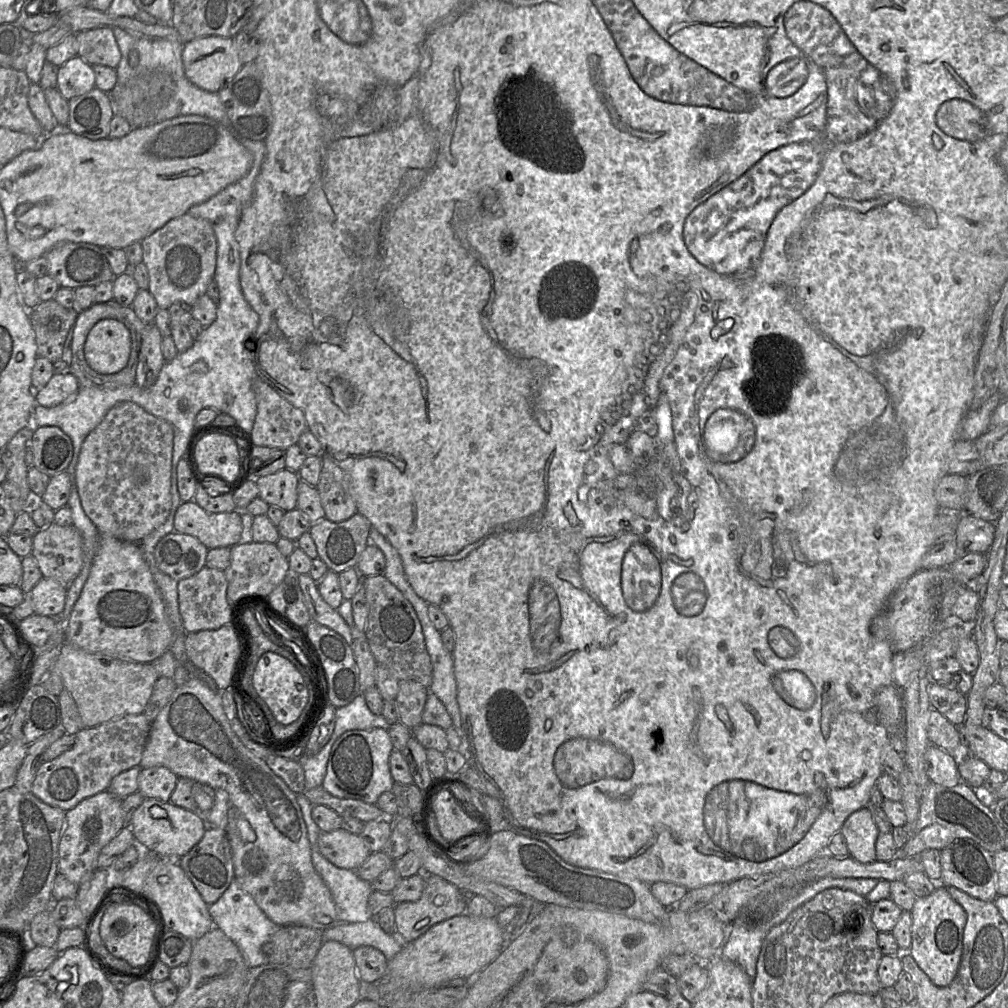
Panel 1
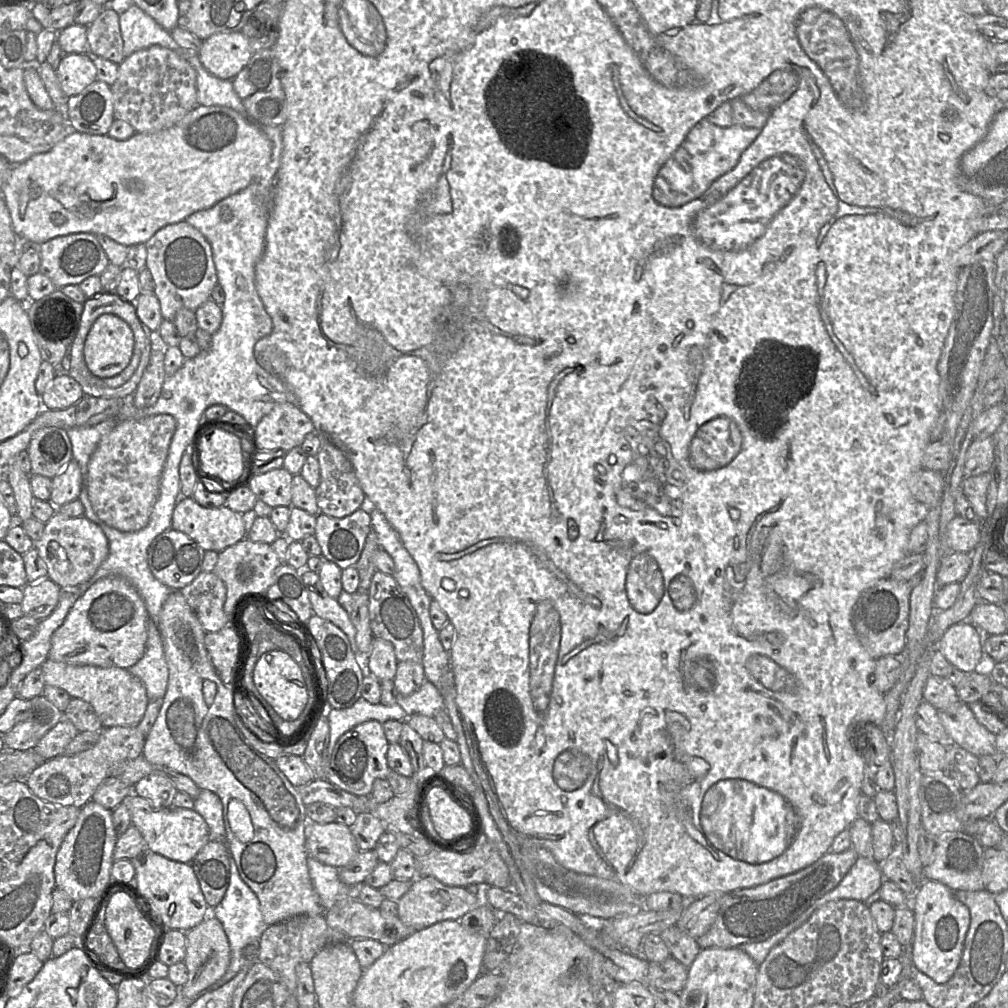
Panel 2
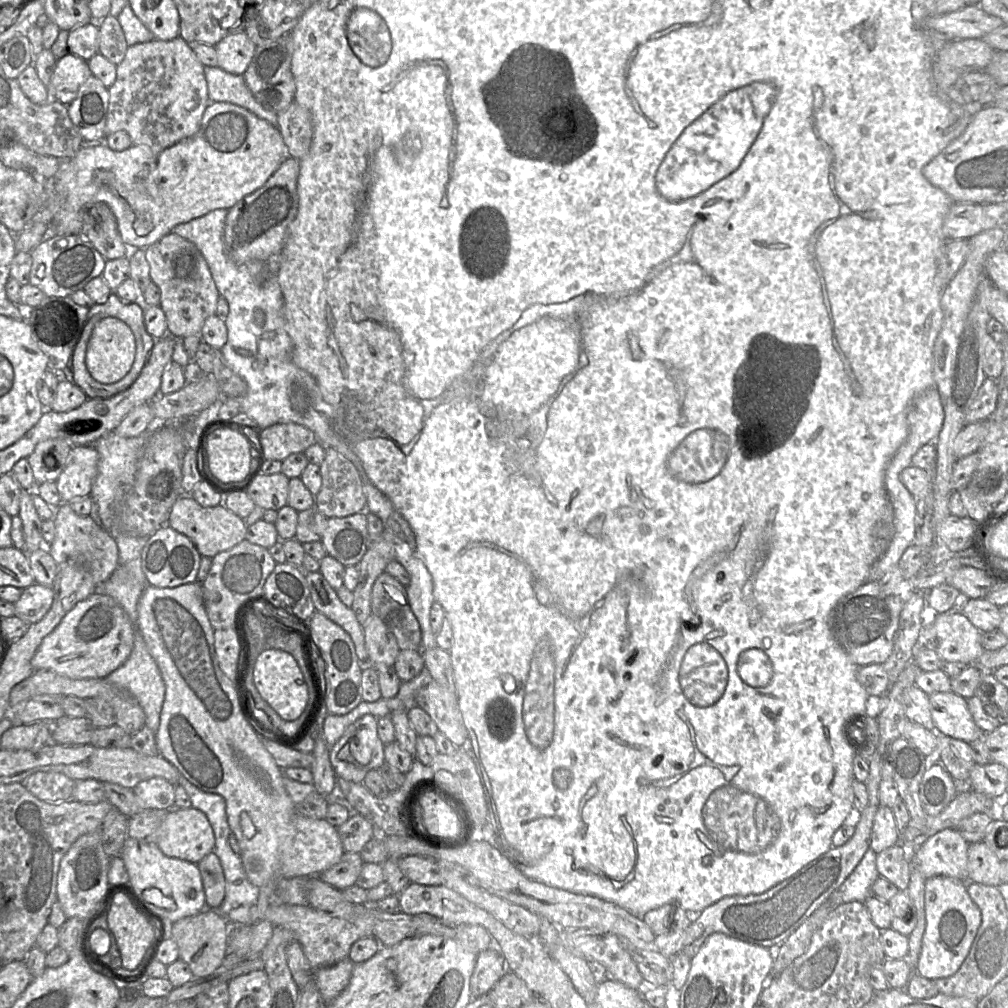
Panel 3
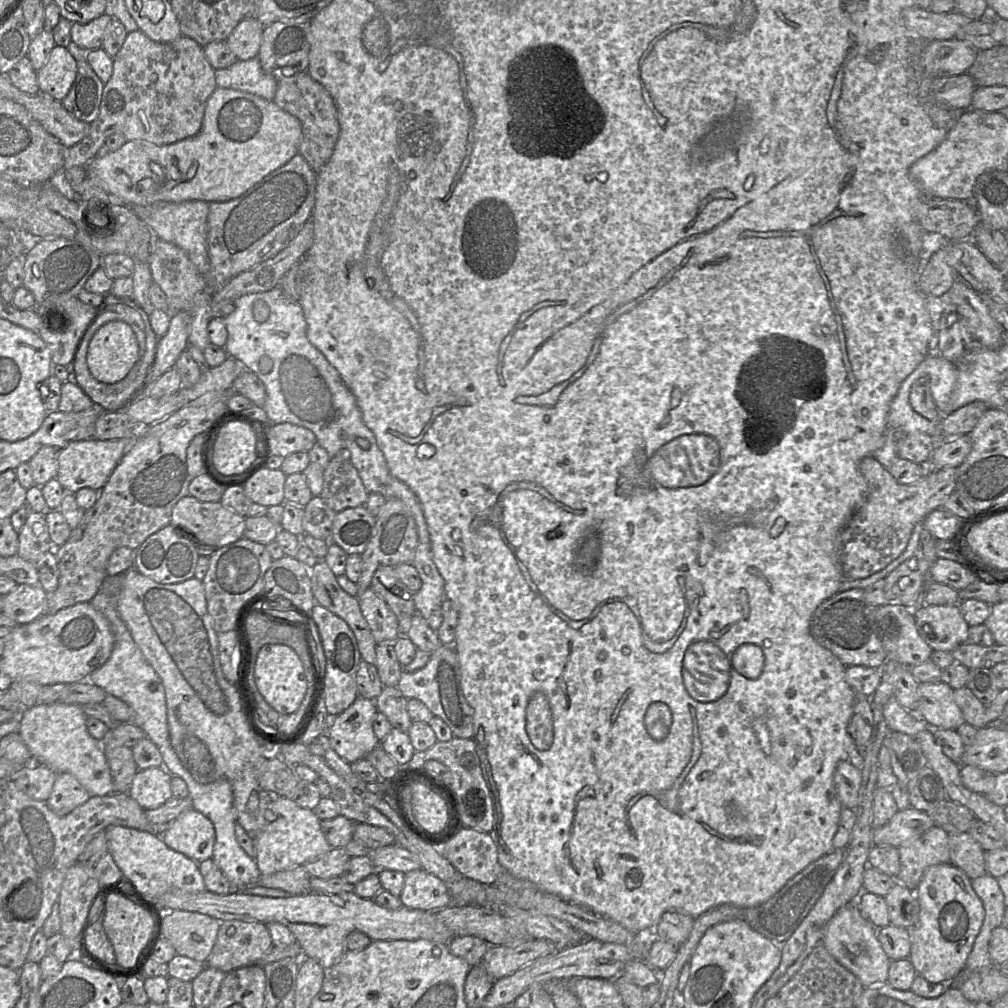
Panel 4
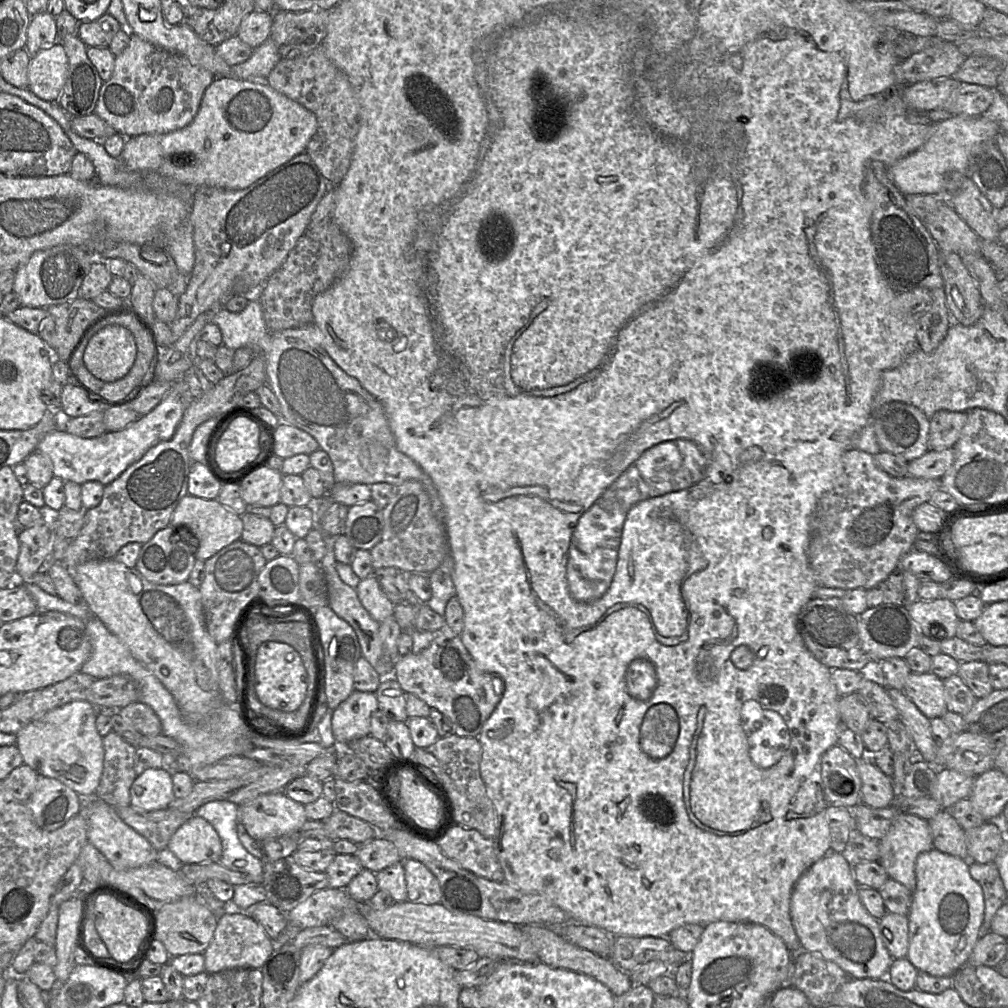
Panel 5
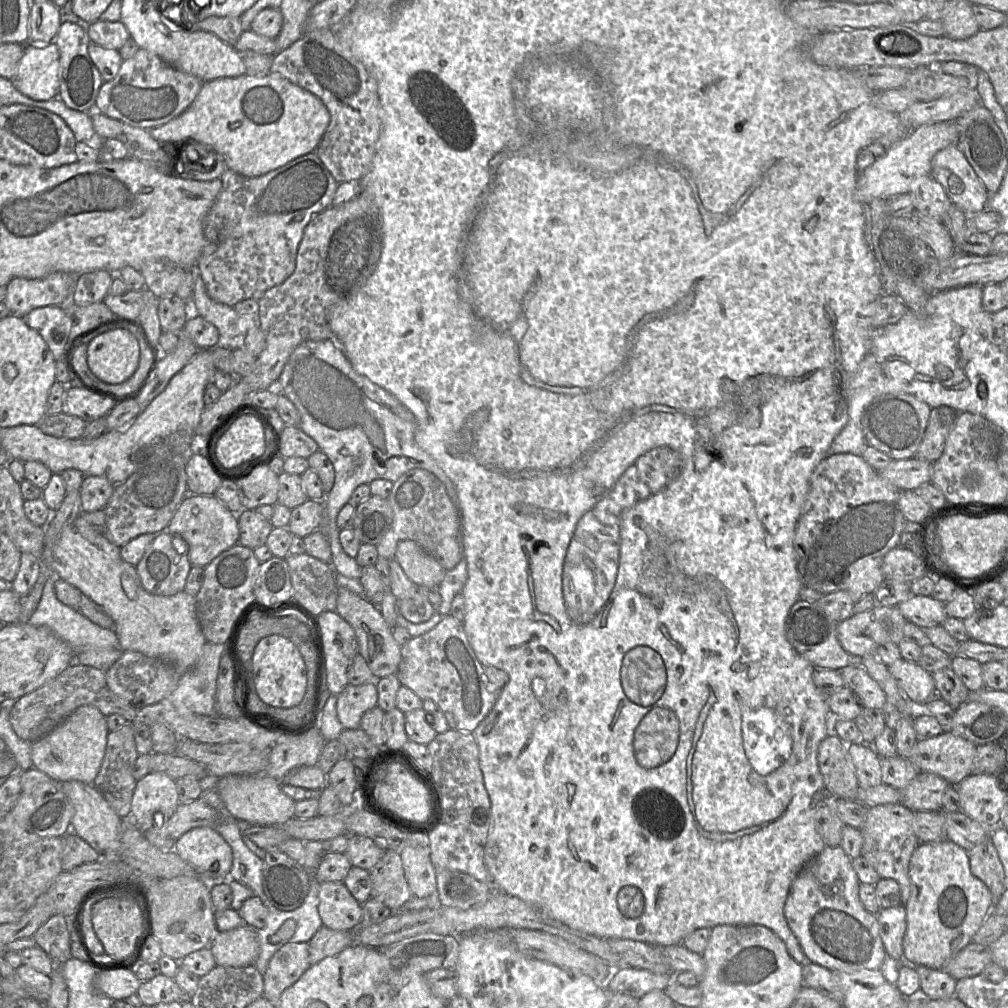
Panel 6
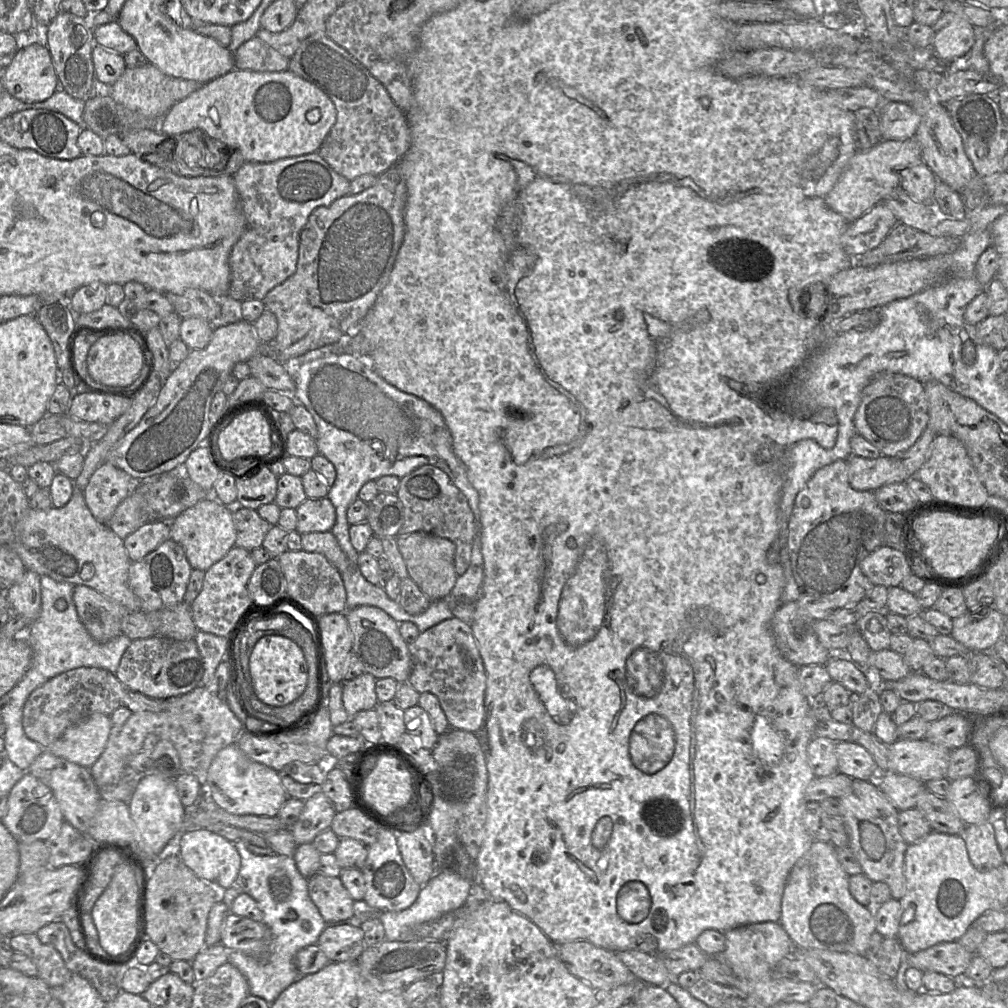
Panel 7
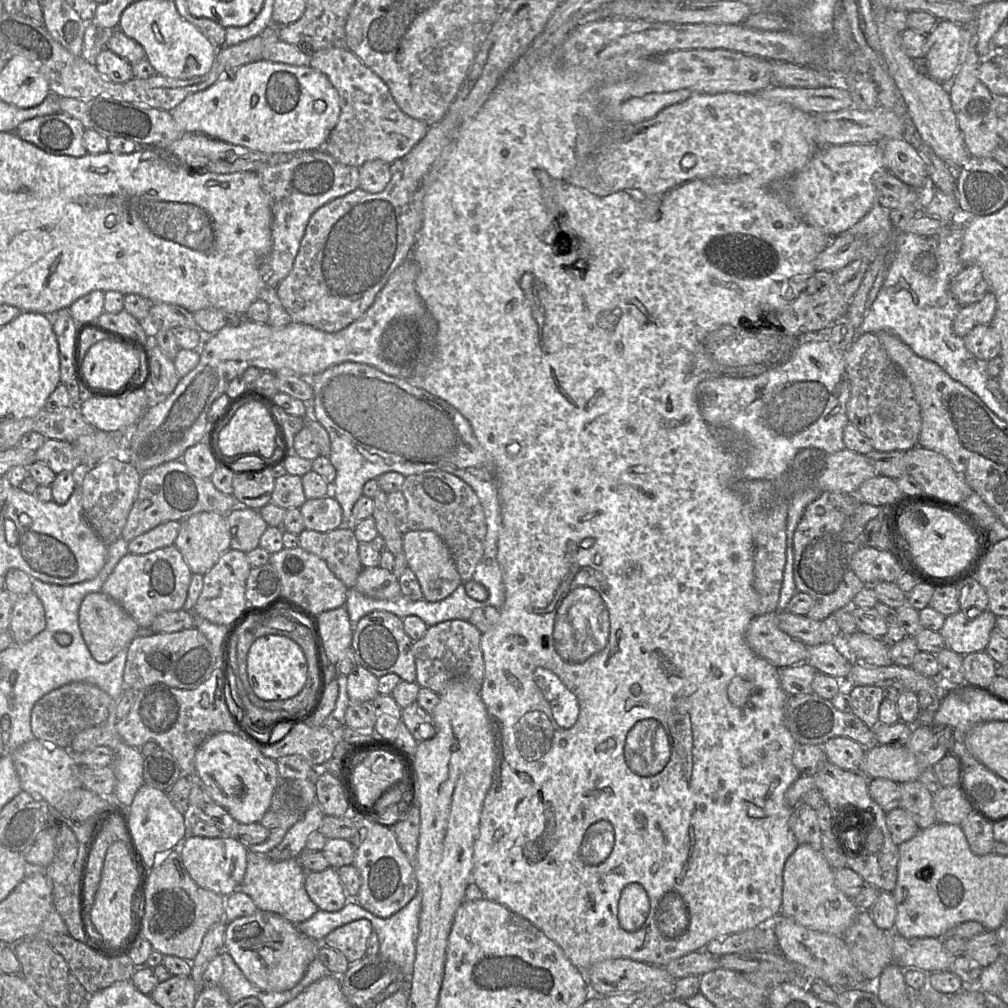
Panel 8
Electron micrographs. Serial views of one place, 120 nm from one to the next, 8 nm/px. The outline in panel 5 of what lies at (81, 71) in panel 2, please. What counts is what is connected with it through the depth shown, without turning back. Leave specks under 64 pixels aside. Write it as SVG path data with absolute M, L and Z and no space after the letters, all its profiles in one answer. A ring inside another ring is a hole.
M60 42L54 43L50 48L41 49L30 59L28 89L45 101L58 103L67 69L68 58Z

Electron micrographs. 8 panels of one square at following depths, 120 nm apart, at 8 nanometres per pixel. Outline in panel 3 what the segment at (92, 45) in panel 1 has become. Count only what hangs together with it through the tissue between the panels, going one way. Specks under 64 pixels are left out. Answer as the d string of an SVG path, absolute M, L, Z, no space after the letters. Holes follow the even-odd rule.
M111 14L98 23L98 53L117 66L124 59L128 48L122 27Z

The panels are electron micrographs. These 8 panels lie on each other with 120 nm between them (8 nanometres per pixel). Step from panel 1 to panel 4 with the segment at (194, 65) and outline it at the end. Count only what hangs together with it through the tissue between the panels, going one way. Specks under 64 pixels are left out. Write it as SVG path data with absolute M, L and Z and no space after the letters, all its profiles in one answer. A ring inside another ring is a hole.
M255 18L242 20L230 33L226 43L237 60L249 60L257 57L264 27Z

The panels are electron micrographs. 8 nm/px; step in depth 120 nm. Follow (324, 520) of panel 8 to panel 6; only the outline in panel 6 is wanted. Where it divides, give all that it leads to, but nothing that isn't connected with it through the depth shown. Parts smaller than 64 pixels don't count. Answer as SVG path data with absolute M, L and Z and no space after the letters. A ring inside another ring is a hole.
M308 499L303 504L291 509L291 517L287 526L292 536L304 538L320 529L323 523L324 503Z

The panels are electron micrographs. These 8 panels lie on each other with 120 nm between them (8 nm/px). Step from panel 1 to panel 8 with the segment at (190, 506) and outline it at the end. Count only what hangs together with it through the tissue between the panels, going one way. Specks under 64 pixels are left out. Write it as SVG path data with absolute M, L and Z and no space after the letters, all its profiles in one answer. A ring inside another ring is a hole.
M200 512L181 521L181 528L174 545L182 554L189 569L194 574L206 574L220 556L230 549L230 533L226 515L215 512Z

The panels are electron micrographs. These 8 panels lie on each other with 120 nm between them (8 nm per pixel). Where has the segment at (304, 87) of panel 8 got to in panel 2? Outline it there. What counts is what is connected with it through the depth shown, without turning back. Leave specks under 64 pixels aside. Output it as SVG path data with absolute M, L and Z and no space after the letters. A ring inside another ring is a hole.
M197 106L174 126L156 133L136 132L127 140L115 140L108 135L91 135L70 132L48 152L32 156L23 163L13 165L2 188L1 195L10 212L14 233L28 244L38 246L57 236L76 233L104 235L112 240L131 247L145 244L161 228L184 221L194 212L209 209L222 199L246 188L270 162L272 145L262 128L252 122L245 114L221 106Z

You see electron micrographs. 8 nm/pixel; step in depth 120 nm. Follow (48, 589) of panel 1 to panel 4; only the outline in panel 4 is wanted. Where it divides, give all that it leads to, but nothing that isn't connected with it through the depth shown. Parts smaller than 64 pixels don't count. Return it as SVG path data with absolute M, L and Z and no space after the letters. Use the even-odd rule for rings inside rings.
M19 584L3 596L2 612L17 625L27 624L45 613L49 596L40 585Z

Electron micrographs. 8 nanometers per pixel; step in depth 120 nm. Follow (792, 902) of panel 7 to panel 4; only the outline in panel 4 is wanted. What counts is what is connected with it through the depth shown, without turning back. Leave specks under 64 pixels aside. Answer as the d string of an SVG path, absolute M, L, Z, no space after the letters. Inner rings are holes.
M851 903L839 909L826 924L823 931L821 943L842 966L859 979L864 987L888 981L888 970L891 960L878 940L877 930L863 916L856 904Z

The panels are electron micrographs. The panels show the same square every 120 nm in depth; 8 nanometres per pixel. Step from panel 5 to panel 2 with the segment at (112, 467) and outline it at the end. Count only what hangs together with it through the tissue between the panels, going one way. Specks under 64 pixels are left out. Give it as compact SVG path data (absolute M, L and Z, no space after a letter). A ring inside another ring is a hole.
M71 459L52 480L49 501L61 507L79 498L82 487L82 474L76 460Z

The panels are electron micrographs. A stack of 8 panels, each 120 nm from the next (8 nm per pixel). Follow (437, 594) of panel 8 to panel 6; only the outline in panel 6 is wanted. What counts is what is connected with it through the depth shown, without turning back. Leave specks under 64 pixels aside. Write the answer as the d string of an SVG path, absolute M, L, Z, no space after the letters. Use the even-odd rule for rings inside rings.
M412 540L398 543L395 559L406 576L419 587L438 588L447 572L432 555Z

